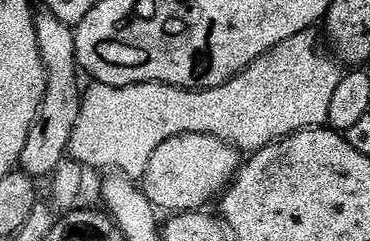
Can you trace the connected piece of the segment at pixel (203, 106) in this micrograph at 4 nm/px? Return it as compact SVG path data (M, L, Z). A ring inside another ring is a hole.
M308 29L291 36L291 40L283 40L283 44L256 58L231 81L211 88L208 96L203 90L182 90L179 86L162 86L159 82L141 82L137 86L90 85L90 90L88 87L84 91L79 120L75 120L75 128L71 132L69 154L85 168L94 166L97 170L109 170L105 172L141 180L159 144L180 134L205 134L205 118L213 118L213 138L228 142L241 152L256 152L290 134L298 134L300 130L324 127L331 112L331 96L335 96L335 88L339 88L343 70L340 70L342 67L332 53L317 54L317 38L313 33L312 29Z

